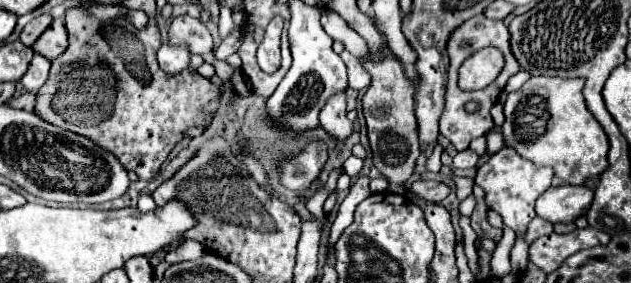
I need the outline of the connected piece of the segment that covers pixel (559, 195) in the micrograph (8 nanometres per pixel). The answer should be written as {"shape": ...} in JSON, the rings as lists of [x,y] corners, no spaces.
{"shape":[[[559,185],[559,187],[549,187],[537,199],[535,211],[539,217],[545,217],[551,223],[571,223],[587,213],[591,201],[593,201],[591,187]]]}

